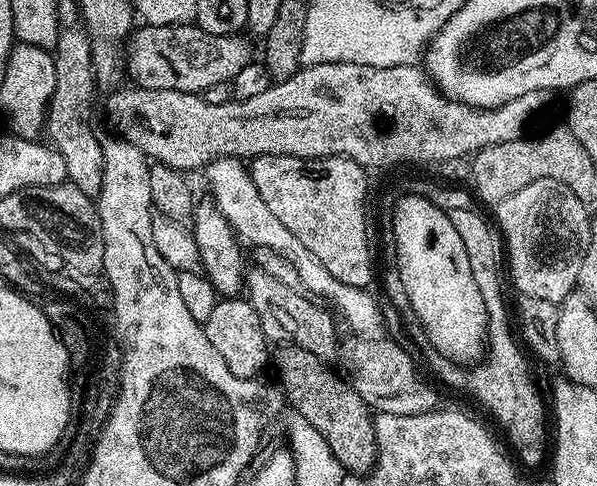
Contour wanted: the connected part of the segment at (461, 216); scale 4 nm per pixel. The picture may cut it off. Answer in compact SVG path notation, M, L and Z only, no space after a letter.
M476 207L467 210L451 210L448 212L451 223L455 226L455 231L459 233L459 239L463 242L463 247L467 250L467 258L471 258L471 274L475 274L475 286L483 294L485 303L485 313L488 316L487 323L487 351L483 359L476 365L473 376L465 380L469 387L469 392L501 423L501 428L505 431L505 436L509 439L508 447L515 453L516 459L526 464L529 468L537 468L547 460L547 444L545 448L545 416L547 420L547 400L541 397L541 392L537 389L537 384L533 381L533 372L529 369L530 357L523 351L518 337L509 329L511 324L511 312L505 309L505 300L501 297L501 272L503 276L503 240L498 229L492 223L489 224L477 213Z

